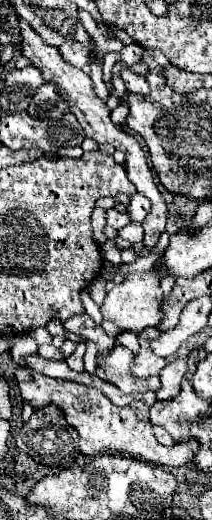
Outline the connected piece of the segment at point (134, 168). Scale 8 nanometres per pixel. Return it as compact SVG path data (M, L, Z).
M18 16L18 22L20 22L20 34L22 34L22 50L20 54L24 58L30 60L32 66L36 66L42 74L44 74L44 82L54 82L56 90L60 90L60 96L64 96L64 102L68 102L68 110L78 118L80 126L84 128L84 132L94 140L94 142L108 142L112 144L116 150L122 150L126 154L126 172L128 172L128 180L136 186L138 194L146 196L150 202L152 202L152 208L148 212L148 216L144 218L142 222L142 228L144 228L144 248L146 250L152 250L156 244L158 244L158 238L160 234L164 232L164 226L166 226L166 218L168 218L168 208L166 208L166 202L164 202L164 196L160 194L158 186L154 184L154 178L152 178L152 172L146 164L146 156L144 156L144 150L142 146L136 142L134 136L130 136L128 132L124 132L122 128L114 126L112 120L110 120L110 108L106 106L104 100L100 100L94 92L94 84L90 80L90 76L80 70L80 68L74 68L74 66L68 66L62 58L60 58L60 52L54 48L54 46L48 46L34 30L32 26L28 26L28 22L24 22L20 16Z

